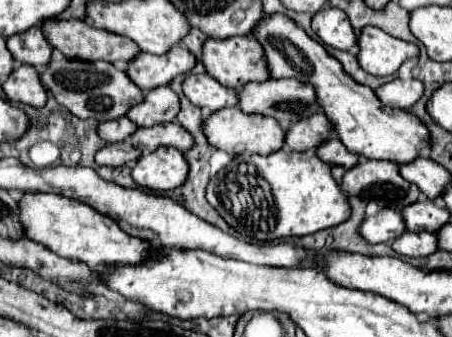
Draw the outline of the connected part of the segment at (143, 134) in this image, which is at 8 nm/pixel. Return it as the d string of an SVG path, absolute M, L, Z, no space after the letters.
M164 122L164 124L150 126L150 128L138 128L128 138L128 142L136 146L142 154L148 154L156 150L158 146L172 146L184 152L194 144L192 136L178 122Z

